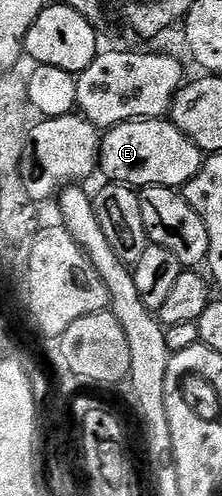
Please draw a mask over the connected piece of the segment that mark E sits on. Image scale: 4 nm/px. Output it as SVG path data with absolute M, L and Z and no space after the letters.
M150 118L136 122L122 122L106 131L99 143L99 165L104 179L120 186L142 188L144 186L186 186L197 172L201 172L203 151L193 144L183 132L169 120Z

